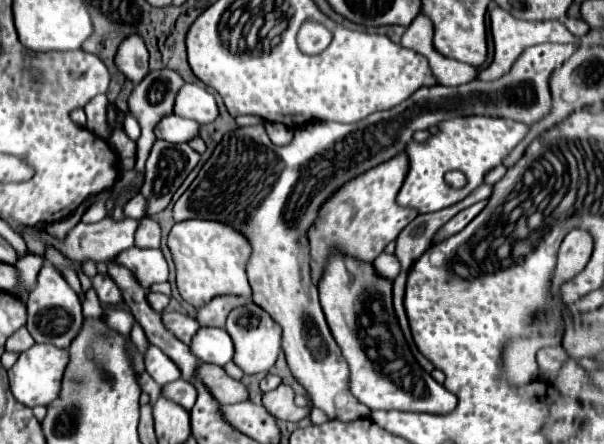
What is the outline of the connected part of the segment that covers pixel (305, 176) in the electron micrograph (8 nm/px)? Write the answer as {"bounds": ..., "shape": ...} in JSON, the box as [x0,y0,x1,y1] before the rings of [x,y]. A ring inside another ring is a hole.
{"bounds":[173,44,576,422],"shape":[[[575,44],[531,46],[517,58],[513,68],[505,76],[493,82],[473,80],[469,84],[455,86],[455,88],[423,86],[415,94],[411,94],[411,98],[397,104],[395,108],[385,110],[385,112],[375,112],[355,124],[311,122],[307,126],[301,126],[295,130],[295,138],[287,146],[275,146],[269,140],[263,124],[237,128],[223,136],[223,140],[213,150],[211,158],[203,164],[197,178],[193,180],[193,184],[175,202],[173,218],[177,222],[189,220],[189,218],[219,220],[219,222],[235,226],[235,230],[239,230],[251,242],[253,254],[247,264],[247,276],[253,288],[253,302],[261,306],[281,326],[281,348],[283,348],[283,354],[285,354],[285,360],[287,360],[287,366],[293,378],[305,388],[305,392],[311,398],[311,404],[323,410],[329,420],[351,422],[357,418],[369,418],[371,410],[365,404],[357,402],[357,398],[353,398],[349,390],[349,366],[329,332],[323,310],[319,306],[317,286],[313,286],[311,274],[309,274],[311,256],[309,256],[307,230],[319,216],[321,204],[347,180],[403,152],[407,142],[411,142],[417,130],[429,130],[431,126],[437,126],[439,122],[445,122],[449,118],[461,118],[461,116],[493,116],[493,118],[507,118],[507,120],[515,120],[523,124],[533,124],[541,120],[549,112],[549,102],[551,102],[549,100],[549,76],[576,49]]]}

